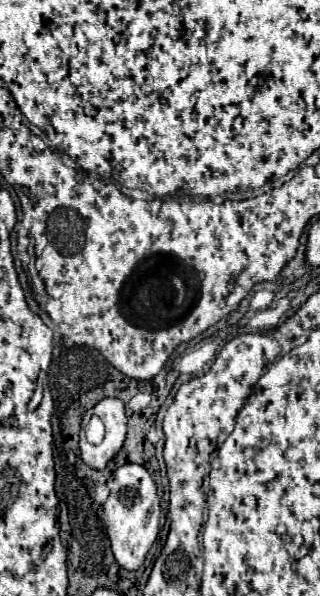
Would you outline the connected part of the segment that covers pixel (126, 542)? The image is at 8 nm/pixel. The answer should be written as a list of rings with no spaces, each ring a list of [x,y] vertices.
[[[126,463],[114,471],[108,479],[110,497],[102,505],[102,521],[112,543],[112,553],[120,567],[126,571],[136,571],[142,567],[146,553],[158,537],[158,519],[160,519],[160,499],[156,495],[156,483],[150,473],[136,463]]]

